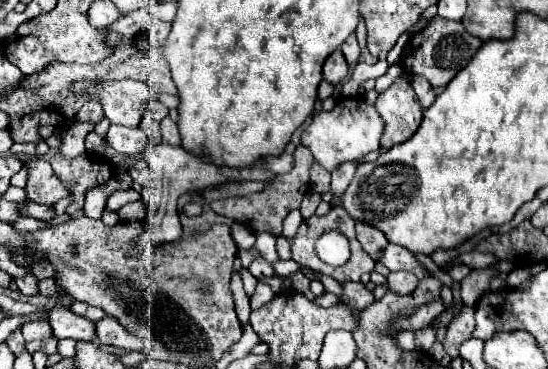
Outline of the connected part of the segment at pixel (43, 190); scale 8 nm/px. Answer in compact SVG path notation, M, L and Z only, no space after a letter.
M32 159L26 163L26 167L30 169L30 179L26 185L26 193L30 201L42 205L56 205L62 197L70 195L48 161Z

